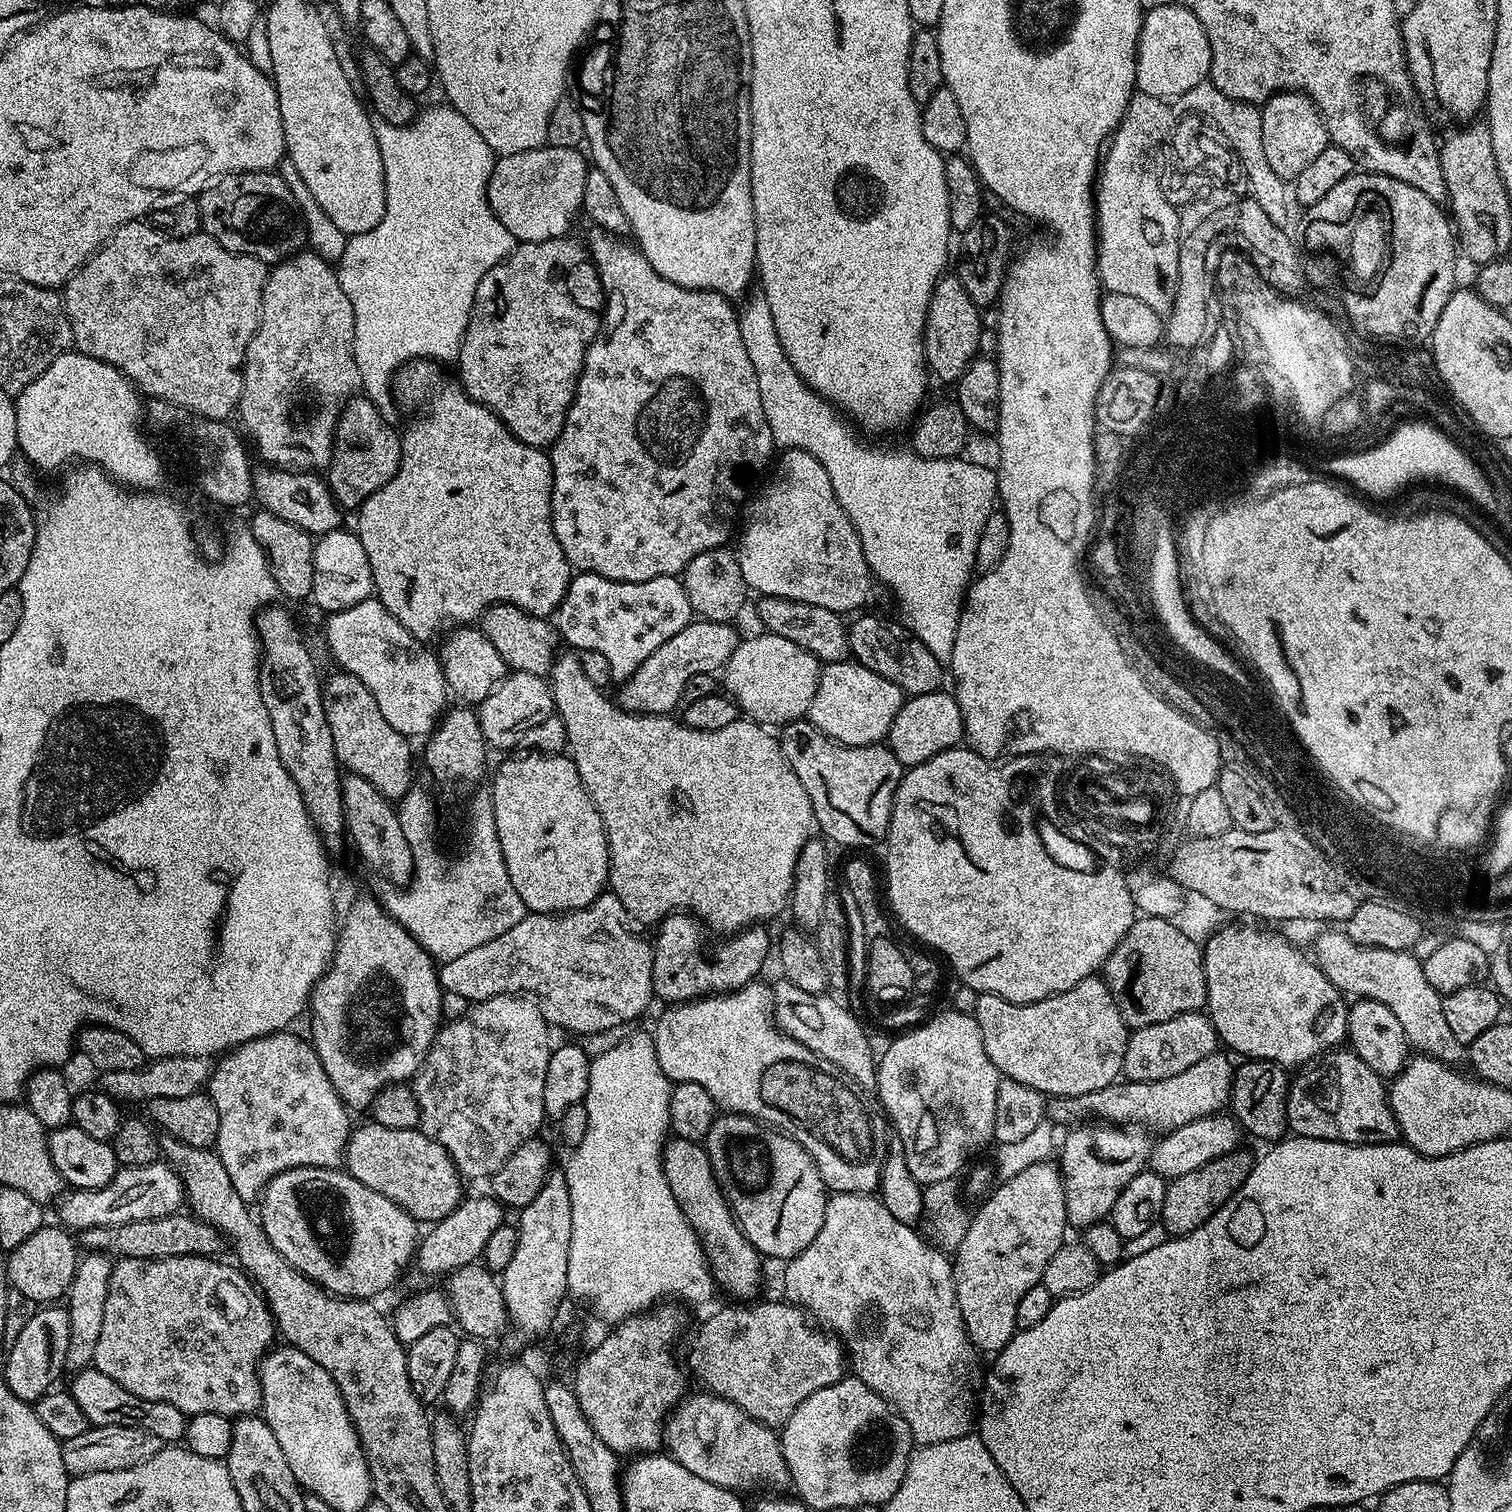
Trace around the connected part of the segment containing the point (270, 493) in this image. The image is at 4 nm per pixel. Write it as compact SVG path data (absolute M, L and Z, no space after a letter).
M264 466L252 477L254 500L263 511L276 514L278 518L286 518L286 522L294 522L302 530L319 538L325 532L334 532L341 527L342 509L332 496L332 490L319 475L308 470L285 470L279 466Z

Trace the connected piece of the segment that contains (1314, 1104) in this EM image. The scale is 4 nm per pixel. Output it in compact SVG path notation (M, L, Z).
M1332 1050L1311 1065L1312 1073L1301 1071L1288 1089L1288 1127L1297 1136L1333 1140L1339 1144L1394 1144L1401 1139L1400 1127L1388 1101L1385 1081L1358 1054L1351 1050Z

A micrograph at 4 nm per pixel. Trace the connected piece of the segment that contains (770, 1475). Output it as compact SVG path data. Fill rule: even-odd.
M689 1395L667 1417L666 1448L672 1459L686 1466L690 1474L698 1474L698 1478L723 1488L787 1489L792 1479L779 1435L769 1425L734 1406L734 1402L721 1396L703 1395Z

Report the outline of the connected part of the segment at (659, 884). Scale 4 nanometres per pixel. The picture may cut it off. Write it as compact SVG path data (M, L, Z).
M564 654L557 655L555 662L552 663L552 670L550 673L550 687L552 690L552 707L555 715L562 718L562 722L566 726L566 734L568 735L567 751L570 753L570 759L576 763L578 774L582 778L582 782L586 786L586 790L590 794L590 798L596 804L597 810L600 812L601 818L604 820L604 829L608 835L608 884L610 885L610 892L617 896L619 902L625 907L627 915L634 921L645 920L646 923L655 925L657 922L664 919L665 916L670 916L674 912L686 912L696 917L697 920L708 924L716 932L724 932L720 934L735 934L743 932L744 929L759 925L761 922L768 922L771 916L776 916L780 911L787 909L790 904L790 897L792 894L792 882L796 878L796 863L798 862L798 854L802 850L802 846L813 835L814 825L816 824L816 815L812 809L810 802L810 794L806 794L806 790L802 790L802 782L798 782L798 774L794 774L794 770L786 762L786 758L780 752L780 741L775 735L771 736L767 727L761 726L757 721L751 718L739 718L730 722L728 726L716 730L700 730L688 728L679 719L668 720L672 718L665 718L664 716L653 716L651 714L633 714L624 711L623 708L612 704L604 697L605 693L598 687L594 686L594 682L590 682L586 678L586 674L582 674L580 669L579 655L564 656Z

